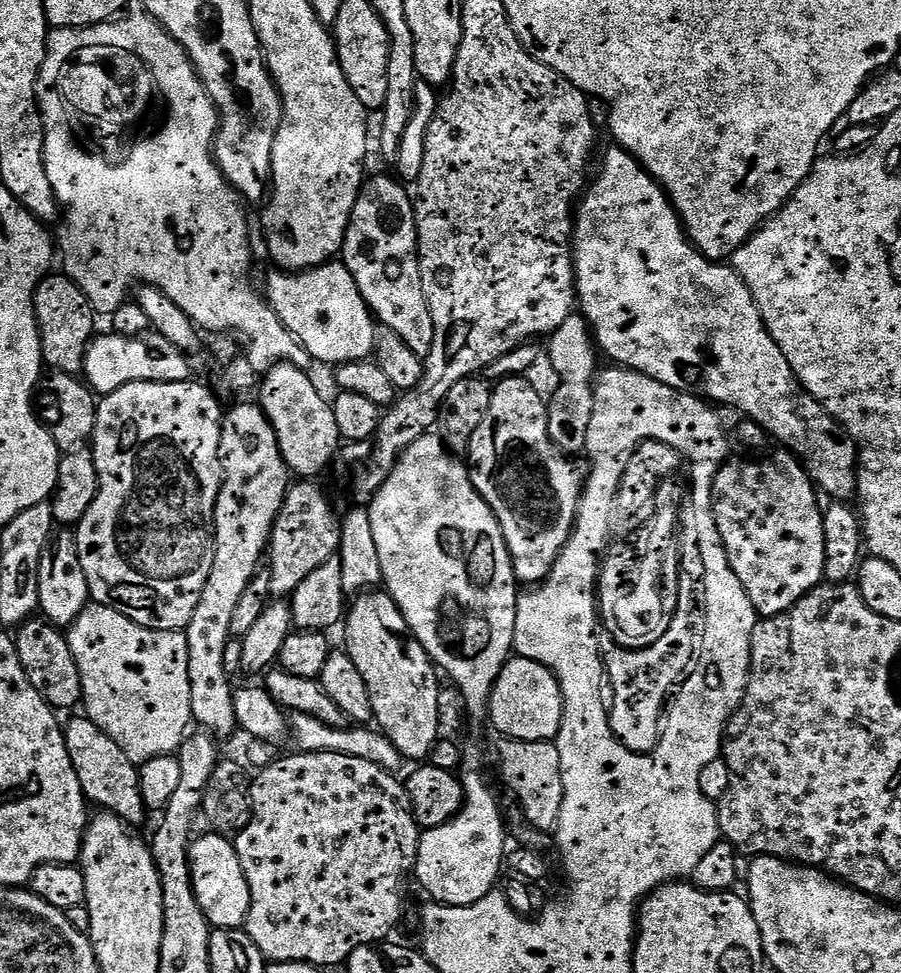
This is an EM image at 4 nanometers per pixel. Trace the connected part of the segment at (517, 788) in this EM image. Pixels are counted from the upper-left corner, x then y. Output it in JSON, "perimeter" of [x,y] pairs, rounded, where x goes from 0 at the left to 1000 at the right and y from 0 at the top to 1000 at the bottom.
{"perimeter":[[[556,760],[555,765],[555,793],[564,805],[566,813],[573,817],[582,839],[602,855],[612,856],[619,845],[619,837],[624,832],[624,783],[619,779],[616,764],[598,761],[584,763],[583,761]]]}

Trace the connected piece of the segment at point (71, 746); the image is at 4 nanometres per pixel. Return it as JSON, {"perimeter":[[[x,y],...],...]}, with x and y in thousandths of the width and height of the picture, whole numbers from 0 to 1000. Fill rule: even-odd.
{"perimeter":[[[85,734],[77,744],[70,745],[73,771],[78,775],[78,783],[82,787],[82,795],[87,795],[87,804],[93,813],[93,821],[108,831],[124,835],[137,847],[152,849],[160,843],[162,831],[158,824],[158,808],[155,807],[155,790],[105,742],[92,734]]]}

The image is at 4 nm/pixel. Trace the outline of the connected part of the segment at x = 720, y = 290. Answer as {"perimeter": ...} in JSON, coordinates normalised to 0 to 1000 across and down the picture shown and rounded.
{"perimeter":[[[687,150],[679,153],[670,160],[666,169],[666,178],[661,186],[651,190],[646,205],[637,218],[637,270],[639,273],[639,307],[643,320],[653,335],[657,339],[660,353],[665,361],[676,366],[678,373],[684,376],[696,376],[703,382],[711,382],[720,391],[728,391],[731,395],[744,397],[754,403],[766,403],[778,409],[785,409],[796,416],[809,415],[817,417],[831,432],[836,432],[841,438],[848,440],[853,449],[857,448],[878,468],[882,469],[893,481],[897,482],[897,490],[906,498],[911,507],[915,506],[928,516],[941,516],[951,509],[950,486],[952,484],[952,456],[941,447],[940,442],[933,438],[913,417],[898,405],[893,399],[889,399],[877,372],[872,372],[872,364],[863,360],[863,351],[855,347],[850,335],[846,331],[846,323],[828,294],[828,290],[817,281],[817,276],[804,269],[796,269],[772,258],[772,252],[764,245],[759,237],[759,229],[755,226],[749,212],[741,205],[741,198],[728,184],[718,177],[710,168]]]}

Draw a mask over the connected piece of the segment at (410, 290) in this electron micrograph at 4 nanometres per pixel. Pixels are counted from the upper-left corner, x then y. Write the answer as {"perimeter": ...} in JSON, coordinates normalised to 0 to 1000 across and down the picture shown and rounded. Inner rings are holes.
{"perimeter":[[[410,180],[400,190],[382,242],[380,269],[393,282],[393,290],[397,290],[397,298],[414,326],[422,333],[433,335],[459,364],[469,368],[477,364],[477,356],[482,356],[482,327],[477,327],[468,298],[466,260],[462,253],[462,211],[454,194],[435,181]]]}

